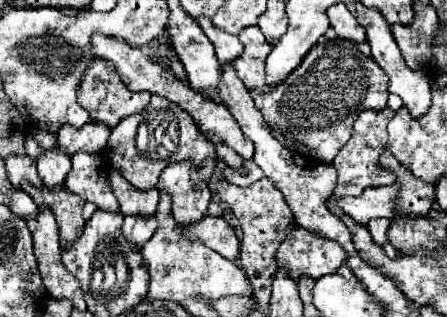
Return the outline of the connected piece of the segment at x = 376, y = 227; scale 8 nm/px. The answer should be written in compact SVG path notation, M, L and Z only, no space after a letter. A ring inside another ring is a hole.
M373 219L373 221L367 223L367 229L369 229L373 241L375 241L391 259L395 259L395 257L397 257L397 251L395 251L395 247L393 247L393 245L389 243L389 239L387 239L389 225L391 225L389 219Z

